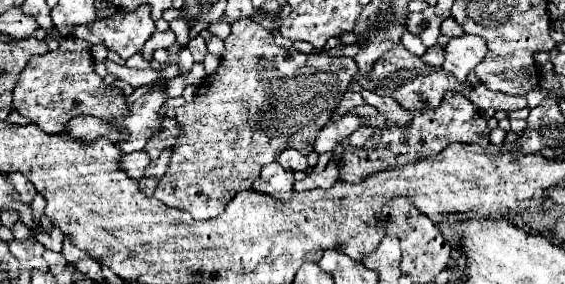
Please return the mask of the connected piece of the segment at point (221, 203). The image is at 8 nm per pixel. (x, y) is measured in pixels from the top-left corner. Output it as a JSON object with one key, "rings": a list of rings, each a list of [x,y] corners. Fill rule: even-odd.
{"rings":[[[239,19],[231,25],[231,35],[225,39],[225,53],[221,57],[221,63],[219,63],[219,69],[215,71],[215,75],[209,75],[203,79],[203,83],[199,85],[197,93],[195,93],[195,99],[193,103],[185,103],[183,107],[177,107],[175,109],[175,119],[181,127],[181,135],[179,135],[179,141],[175,143],[175,149],[173,149],[173,157],[171,157],[171,163],[169,163],[169,169],[167,173],[159,179],[159,185],[153,193],[155,199],[163,201],[165,205],[175,205],[179,209],[187,209],[195,219],[211,219],[211,217],[217,217],[219,213],[223,213],[225,205],[235,197],[235,193],[239,191],[245,191],[245,189],[251,189],[253,181],[259,177],[259,171],[263,165],[275,161],[277,153],[283,151],[285,147],[295,147],[297,151],[303,151],[305,155],[311,153],[311,145],[315,141],[315,133],[317,129],[323,127],[323,123],[327,123],[331,119],[331,113],[333,109],[339,105],[343,93],[347,91],[347,85],[351,81],[351,77],[357,73],[357,63],[351,59],[351,57],[333,57],[329,53],[323,53],[323,51],[317,51],[317,53],[301,53],[301,51],[295,51],[293,47],[279,47],[274,41],[274,37],[270,30],[261,26],[257,22],[251,19]]]}

